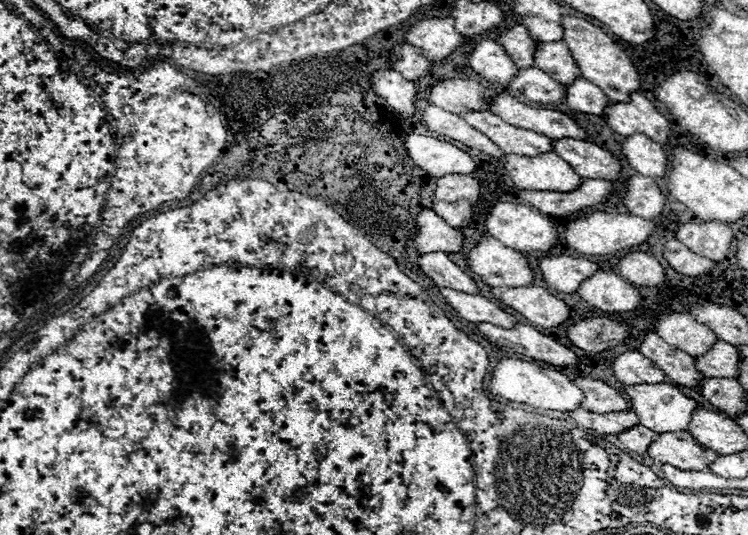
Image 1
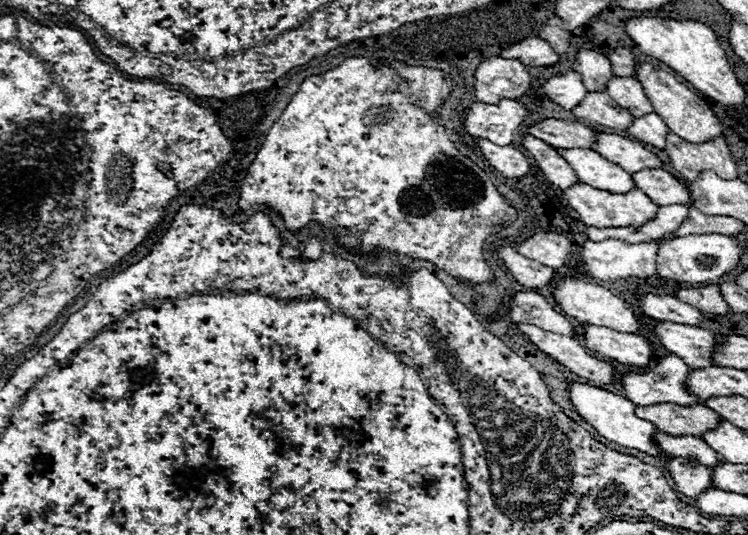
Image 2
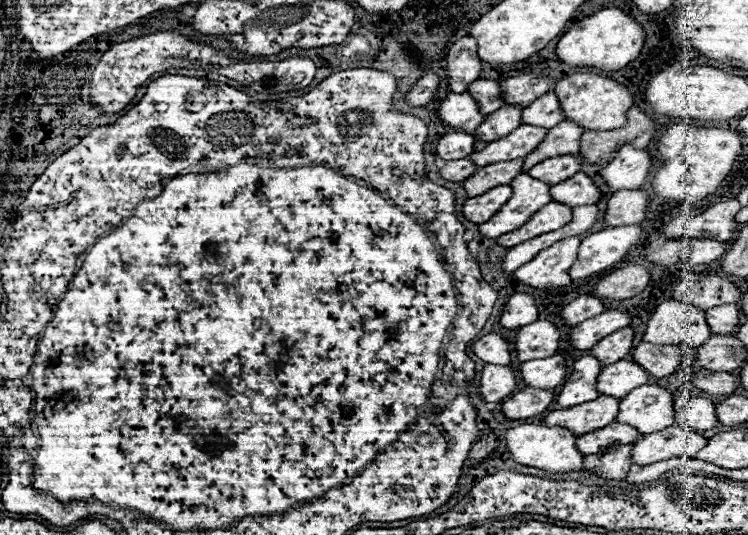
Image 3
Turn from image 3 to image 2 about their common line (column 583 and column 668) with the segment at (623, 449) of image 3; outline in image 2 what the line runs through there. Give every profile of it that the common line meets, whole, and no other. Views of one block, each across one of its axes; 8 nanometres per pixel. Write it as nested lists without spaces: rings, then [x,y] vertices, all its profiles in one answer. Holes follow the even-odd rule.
[[[672,458],[668,462],[668,470],[678,486],[678,492],[696,500],[702,492],[712,488],[712,470],[702,468],[702,464],[692,464],[690,460]]]

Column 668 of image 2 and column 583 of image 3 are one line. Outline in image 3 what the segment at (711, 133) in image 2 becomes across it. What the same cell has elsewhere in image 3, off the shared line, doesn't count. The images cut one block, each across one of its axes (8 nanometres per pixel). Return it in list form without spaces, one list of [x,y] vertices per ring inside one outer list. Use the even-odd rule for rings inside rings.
[[[570,74],[556,82],[554,94],[560,100],[560,108],[566,120],[580,124],[584,130],[614,130],[624,124],[628,108],[634,104],[630,92],[612,78],[600,74]]]

